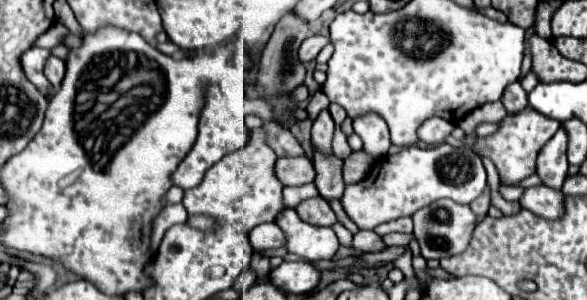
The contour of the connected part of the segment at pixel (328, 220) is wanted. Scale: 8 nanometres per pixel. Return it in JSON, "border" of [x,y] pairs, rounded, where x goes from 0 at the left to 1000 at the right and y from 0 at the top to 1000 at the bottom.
{"border":[[[535,657],[535,663],[521,663],[504,690],[504,710],[532,750],[552,750],[552,757],[566,757],[569,743],[576,743],[572,710],[562,697],[562,683],[549,663],[549,657]]]}

